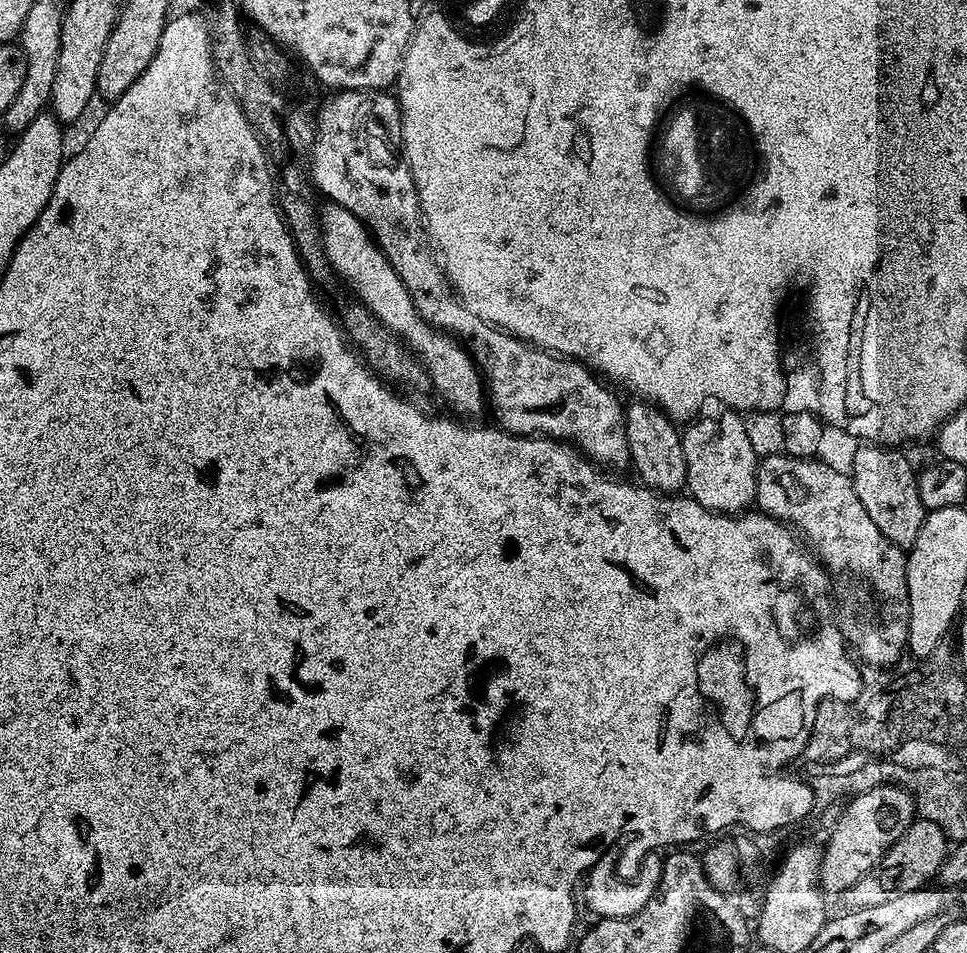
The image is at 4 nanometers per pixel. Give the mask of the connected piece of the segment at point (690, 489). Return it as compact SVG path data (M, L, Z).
M720 410L717 416L704 415L697 415L683 429L680 438L686 454L687 495L711 512L743 513L753 507L756 499L758 467L758 455L752 445L752 436L744 425L745 417L735 410Z

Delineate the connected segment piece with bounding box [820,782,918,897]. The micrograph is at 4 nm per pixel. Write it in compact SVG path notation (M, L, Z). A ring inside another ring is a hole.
M885 782L868 788L865 793L851 797L832 832L827 833L828 849L820 858L820 887L829 897L839 897L858 878L866 878L870 870L879 868L880 860L908 832L918 808L907 787L896 782Z

